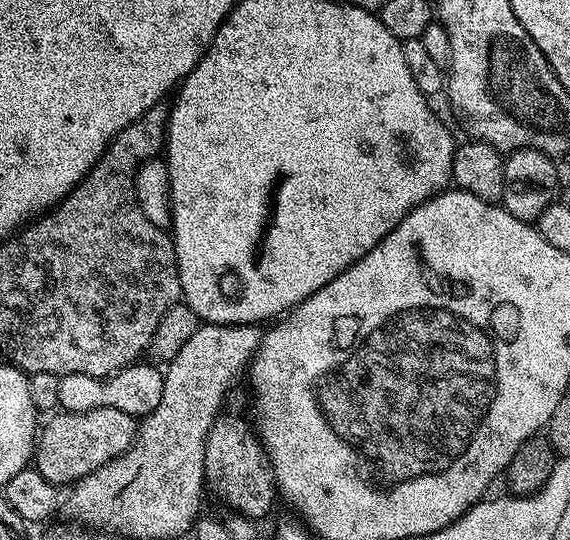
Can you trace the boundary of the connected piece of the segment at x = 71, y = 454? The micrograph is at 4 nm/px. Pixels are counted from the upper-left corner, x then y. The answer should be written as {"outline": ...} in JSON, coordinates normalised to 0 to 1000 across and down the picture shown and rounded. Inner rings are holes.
{"outline":[[[163,752],[146,763],[105,763],[84,783],[75,783],[67,809],[60,820],[60,867],[88,889],[88,896],[112,904],[121,896],[132,896],[153,878],[163,878],[172,867],[207,844],[214,844],[226,833],[239,815],[242,781],[233,769],[219,759],[209,759],[198,752]]]}

